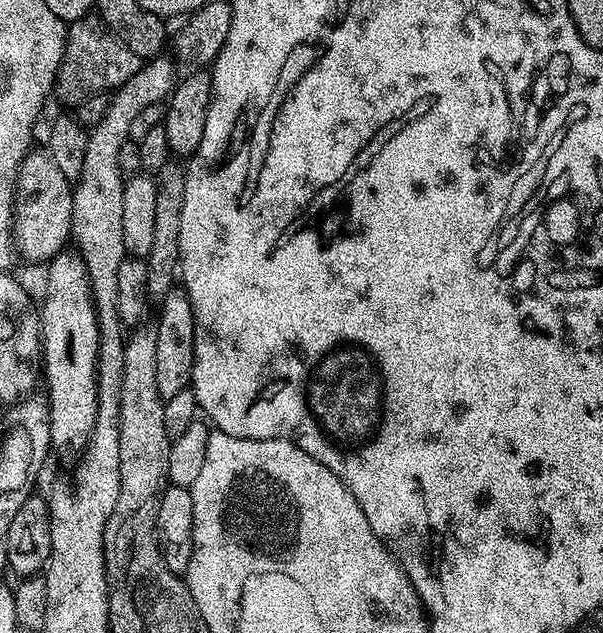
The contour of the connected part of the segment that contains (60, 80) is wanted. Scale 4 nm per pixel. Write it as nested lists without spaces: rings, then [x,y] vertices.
[[[100,19],[74,20],[68,25],[65,34],[65,49],[57,71],[55,96],[70,106],[82,104],[87,98],[109,94],[123,86],[123,82],[127,82],[127,78],[131,78],[138,67],[137,55],[122,40],[118,40]]]

